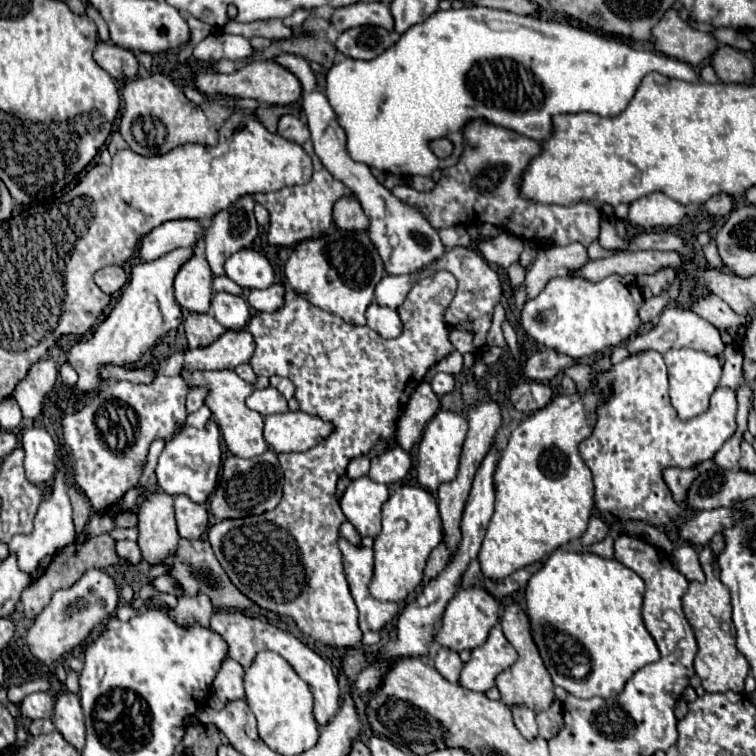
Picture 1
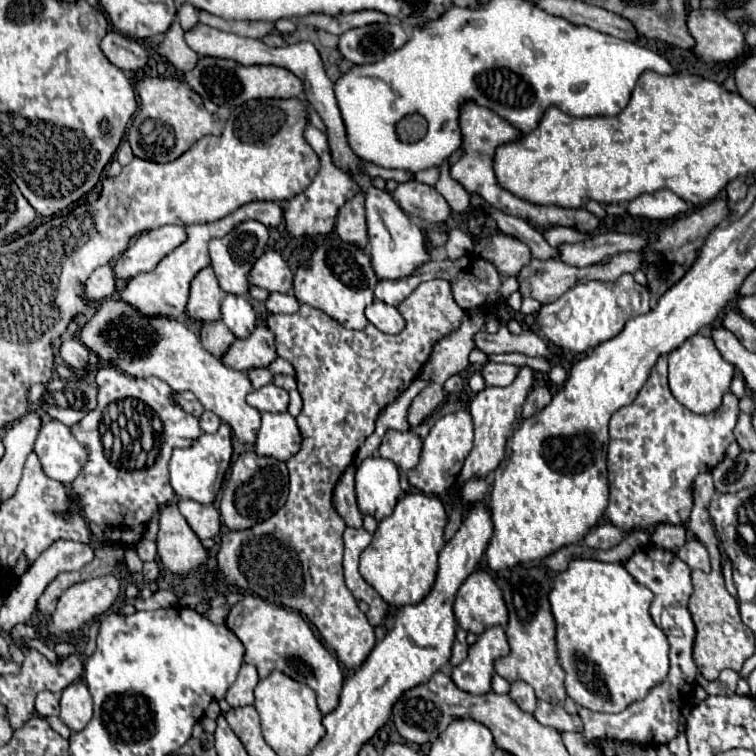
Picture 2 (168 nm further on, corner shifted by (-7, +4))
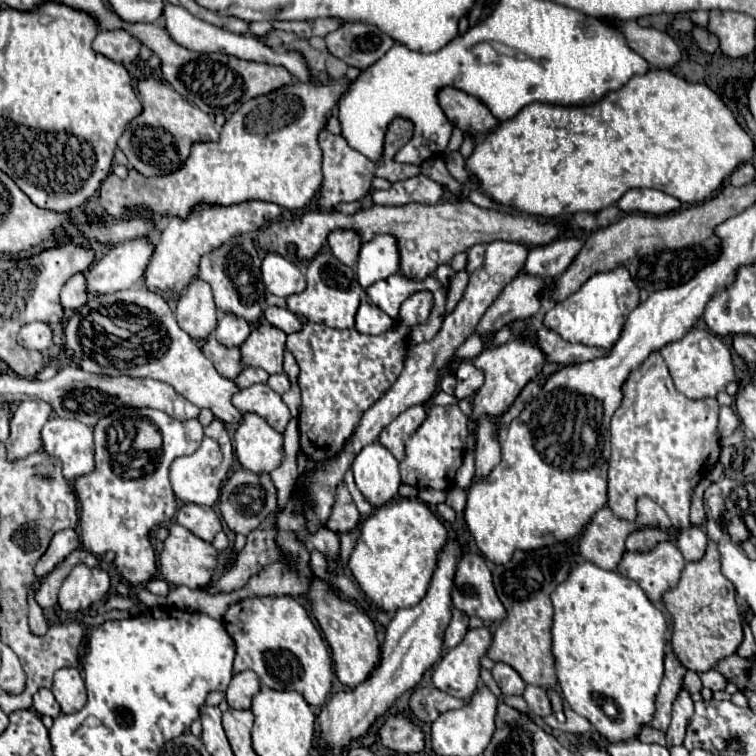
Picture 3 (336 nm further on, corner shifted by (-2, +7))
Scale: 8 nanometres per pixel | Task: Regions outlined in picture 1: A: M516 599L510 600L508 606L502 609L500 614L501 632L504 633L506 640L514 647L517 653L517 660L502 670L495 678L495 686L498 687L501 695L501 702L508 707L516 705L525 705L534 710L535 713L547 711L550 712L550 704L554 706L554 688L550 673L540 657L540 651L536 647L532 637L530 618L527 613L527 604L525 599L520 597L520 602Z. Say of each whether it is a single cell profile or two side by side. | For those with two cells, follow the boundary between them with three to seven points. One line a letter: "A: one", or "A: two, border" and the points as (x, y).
A: one

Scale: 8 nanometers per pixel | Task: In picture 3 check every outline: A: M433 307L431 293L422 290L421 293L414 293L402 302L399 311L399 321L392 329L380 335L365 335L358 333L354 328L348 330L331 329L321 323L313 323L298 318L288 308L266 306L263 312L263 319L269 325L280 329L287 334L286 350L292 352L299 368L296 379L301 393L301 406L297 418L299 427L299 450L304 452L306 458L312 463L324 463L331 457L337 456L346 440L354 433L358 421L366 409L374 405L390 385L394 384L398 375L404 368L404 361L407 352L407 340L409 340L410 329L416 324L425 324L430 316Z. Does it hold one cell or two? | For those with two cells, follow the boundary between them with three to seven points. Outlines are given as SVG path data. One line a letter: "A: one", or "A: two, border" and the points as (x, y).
A: two, border (302, 319), (300, 321), (301, 328), (297, 332), (287, 335)

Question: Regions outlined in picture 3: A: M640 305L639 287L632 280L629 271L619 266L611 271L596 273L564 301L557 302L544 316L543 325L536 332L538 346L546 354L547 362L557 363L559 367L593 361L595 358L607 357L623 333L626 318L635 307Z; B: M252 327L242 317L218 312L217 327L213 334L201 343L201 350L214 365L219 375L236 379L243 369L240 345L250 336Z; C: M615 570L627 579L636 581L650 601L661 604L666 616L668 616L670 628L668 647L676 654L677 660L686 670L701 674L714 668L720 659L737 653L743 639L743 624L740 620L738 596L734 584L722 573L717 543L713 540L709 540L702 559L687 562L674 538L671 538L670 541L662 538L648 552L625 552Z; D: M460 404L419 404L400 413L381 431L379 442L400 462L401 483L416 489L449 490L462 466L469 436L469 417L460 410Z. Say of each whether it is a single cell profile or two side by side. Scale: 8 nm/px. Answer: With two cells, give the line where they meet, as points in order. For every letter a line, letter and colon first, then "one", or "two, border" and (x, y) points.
A: two, border (545, 328), (553, 330), (572, 343), (581, 342), (609, 350)
B: two, border (212, 334), (221, 344), (239, 348)
C: two, border (687, 562), (683, 566), (677, 583), (661, 597), (661, 603)
D: two, border (428, 407), (423, 421), (405, 441), (404, 455), (400, 462)

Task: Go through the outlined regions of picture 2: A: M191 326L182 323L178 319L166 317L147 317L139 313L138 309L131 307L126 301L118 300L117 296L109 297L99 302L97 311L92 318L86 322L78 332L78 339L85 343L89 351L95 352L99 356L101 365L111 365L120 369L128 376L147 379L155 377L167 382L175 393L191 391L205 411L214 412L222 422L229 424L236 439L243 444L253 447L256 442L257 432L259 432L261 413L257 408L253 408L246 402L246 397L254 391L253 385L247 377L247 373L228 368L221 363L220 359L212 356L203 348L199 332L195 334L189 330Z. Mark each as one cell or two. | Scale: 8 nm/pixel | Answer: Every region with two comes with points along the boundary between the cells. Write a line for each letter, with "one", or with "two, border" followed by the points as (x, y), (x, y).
A: one

